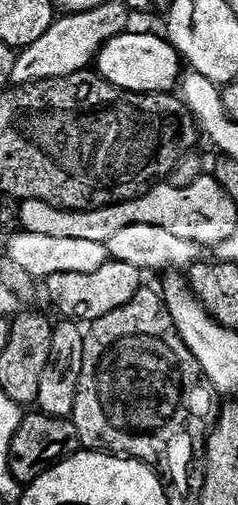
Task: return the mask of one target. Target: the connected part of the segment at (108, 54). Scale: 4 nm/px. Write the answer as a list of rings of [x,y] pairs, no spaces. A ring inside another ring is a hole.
[[[128,31],[112,38],[97,54],[97,73],[117,88],[145,94],[170,94],[180,82],[183,69],[180,55],[164,36]]]

